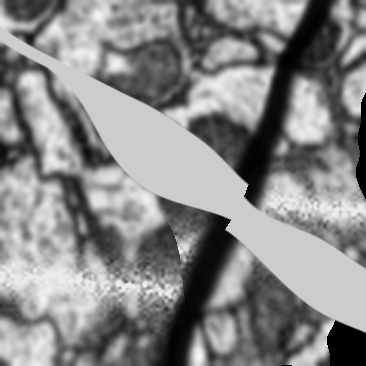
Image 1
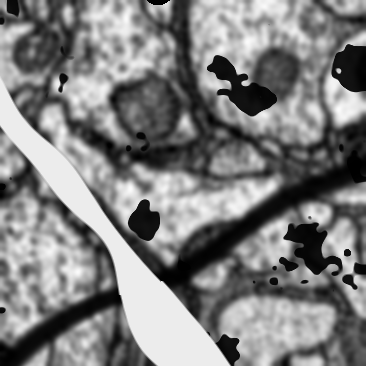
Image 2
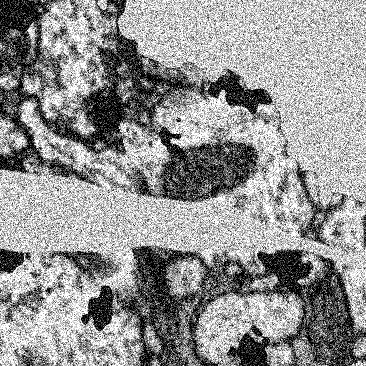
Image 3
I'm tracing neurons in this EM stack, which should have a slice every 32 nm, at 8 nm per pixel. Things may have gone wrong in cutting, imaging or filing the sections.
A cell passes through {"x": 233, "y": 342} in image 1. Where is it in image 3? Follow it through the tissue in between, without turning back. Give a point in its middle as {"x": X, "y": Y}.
{"x": 277, "y": 359}

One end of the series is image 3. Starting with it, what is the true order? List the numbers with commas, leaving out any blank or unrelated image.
3, 2, 1

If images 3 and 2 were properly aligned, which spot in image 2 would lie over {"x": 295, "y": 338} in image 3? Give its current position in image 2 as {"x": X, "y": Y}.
{"x": 325, "y": 340}

